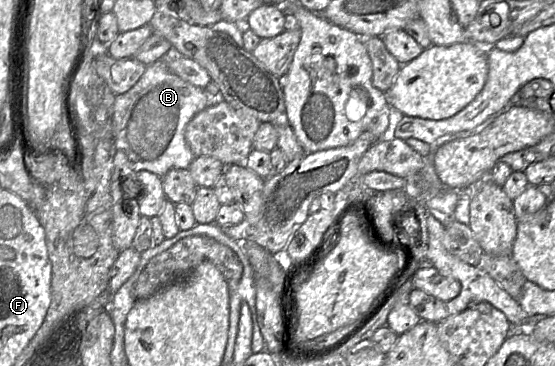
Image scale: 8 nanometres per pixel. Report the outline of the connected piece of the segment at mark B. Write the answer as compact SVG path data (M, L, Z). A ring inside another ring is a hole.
M158 60L150 65L147 65L143 75L129 91L124 94L116 95L113 105L113 139L115 146L117 150L122 150L127 155L129 166L135 172L147 170L162 178L171 169L187 169L190 163L195 158L195 155L192 153L185 139L186 125L197 113L209 106L215 106L221 103L222 101L224 101L224 97L221 91L219 91L215 95L211 95L206 91L206 88L202 89L182 80L179 76L175 75L168 69L167 65L163 60Z

